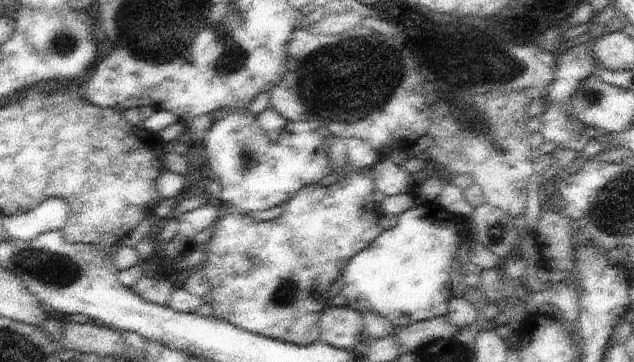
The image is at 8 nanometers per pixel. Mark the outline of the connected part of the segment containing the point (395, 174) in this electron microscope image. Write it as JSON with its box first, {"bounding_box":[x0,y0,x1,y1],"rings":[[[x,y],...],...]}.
{"bounding_box":[371,157,414,195],"rings":[[[390,157],[380,158],[372,166],[371,174],[376,190],[386,195],[409,193],[414,184],[414,176],[399,165],[395,165]]]}

